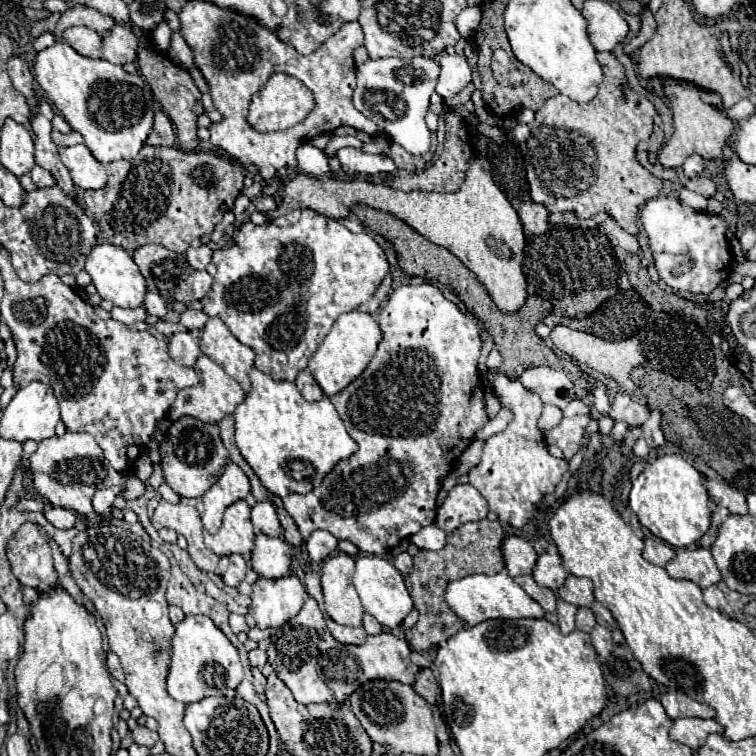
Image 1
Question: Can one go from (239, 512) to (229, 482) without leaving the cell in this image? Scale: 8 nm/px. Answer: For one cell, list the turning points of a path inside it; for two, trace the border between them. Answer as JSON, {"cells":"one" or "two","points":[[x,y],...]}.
{"cells":"two","points":[[205,532],[216,534],[222,526],[225,510],[231,504],[245,499]]}

